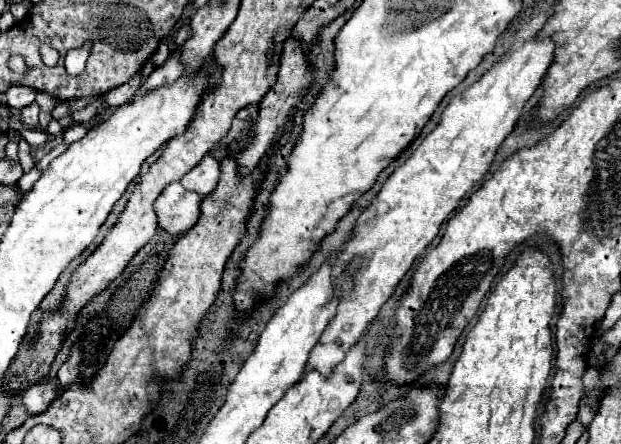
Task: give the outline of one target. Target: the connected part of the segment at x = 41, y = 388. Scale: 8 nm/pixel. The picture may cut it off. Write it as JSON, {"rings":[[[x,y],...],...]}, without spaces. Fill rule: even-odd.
{"rings":[[[42,382],[32,388],[28,388],[22,394],[22,402],[26,404],[30,414],[40,414],[44,412],[52,400],[58,398],[58,384],[56,382]]]}

